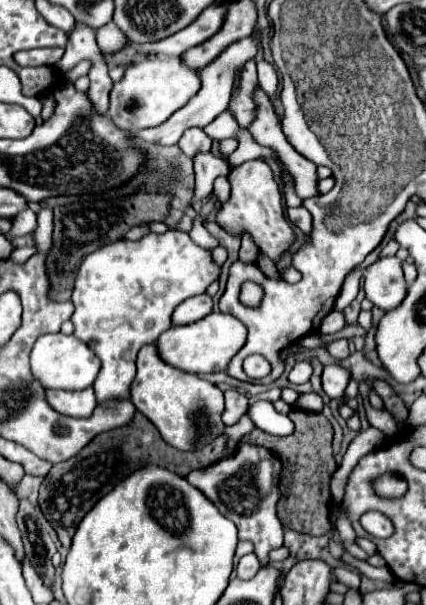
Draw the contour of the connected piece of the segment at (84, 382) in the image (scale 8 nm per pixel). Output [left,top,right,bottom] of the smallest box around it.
[31,334,101,390]

